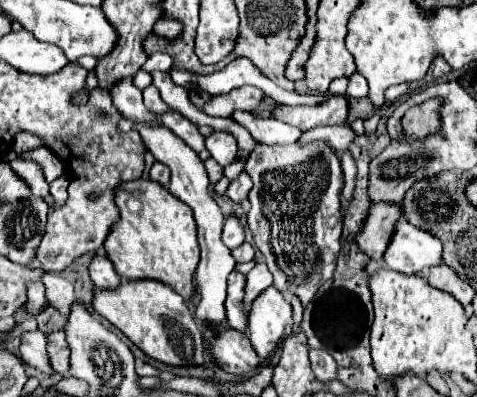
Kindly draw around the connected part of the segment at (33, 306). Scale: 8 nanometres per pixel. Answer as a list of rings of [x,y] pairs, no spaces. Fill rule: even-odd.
[[[29,282],[27,284],[27,310],[25,312],[41,312],[41,308],[47,304],[45,300],[45,286],[41,282]]]

